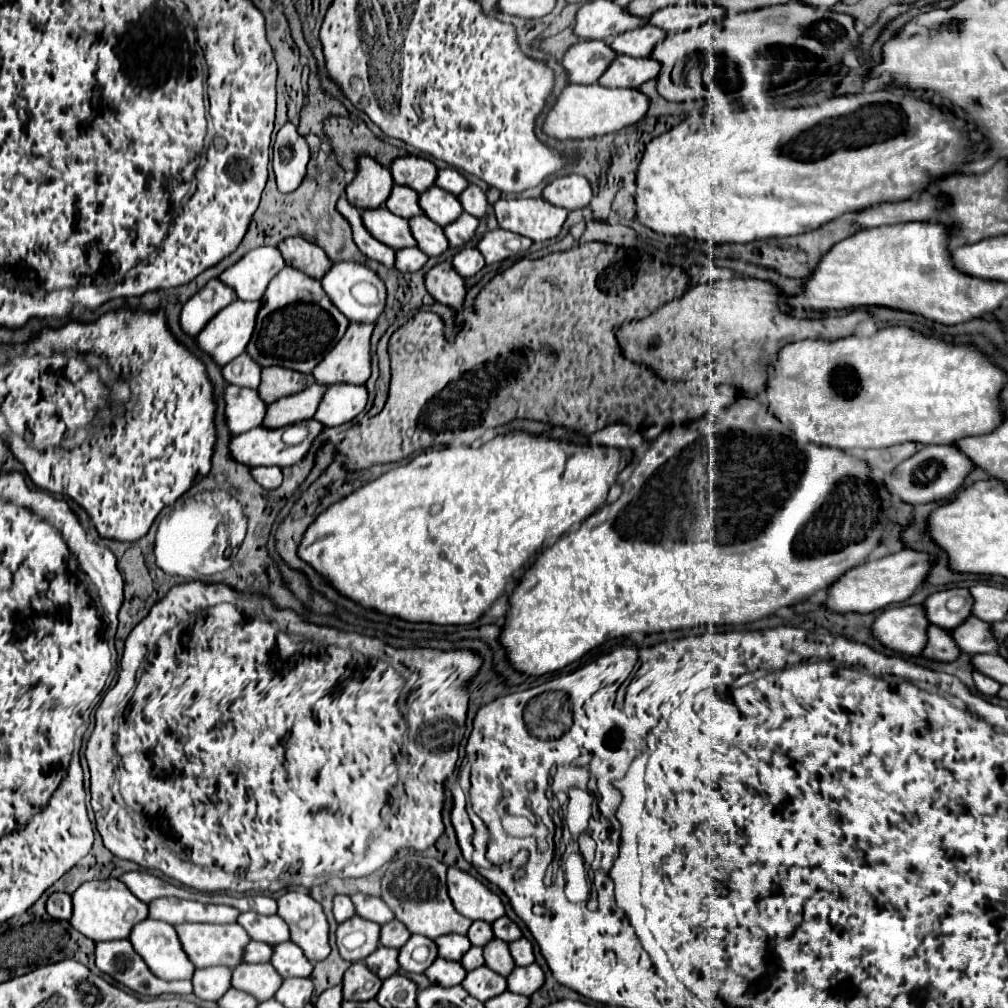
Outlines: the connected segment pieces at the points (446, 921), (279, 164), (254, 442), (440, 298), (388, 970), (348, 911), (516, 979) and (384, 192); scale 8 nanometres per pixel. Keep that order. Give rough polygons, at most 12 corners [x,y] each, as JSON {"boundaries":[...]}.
{"boundaries":[[[403,852],[381,898],[411,934],[473,924],[447,896],[443,862]],[[287,120],[273,144],[281,192],[301,184],[309,162],[307,140]],[[309,420],[301,446],[281,442],[281,428],[253,428],[231,440],[237,462],[287,468],[299,464],[327,428]],[[449,262],[425,276],[429,294],[457,314],[455,332],[463,328],[461,308],[465,280]],[[379,946],[365,962],[381,978],[397,974],[397,948]],[[335,896],[333,914],[339,924],[355,916],[351,898]],[[539,964],[517,966],[509,990],[531,996],[545,984]],[[369,156],[359,160],[347,200],[359,210],[381,208],[393,176]]]}

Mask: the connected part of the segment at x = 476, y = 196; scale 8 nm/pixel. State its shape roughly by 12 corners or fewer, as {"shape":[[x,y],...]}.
{"shape":[[479,186],[459,194],[465,212],[475,218],[489,216],[489,202]]}

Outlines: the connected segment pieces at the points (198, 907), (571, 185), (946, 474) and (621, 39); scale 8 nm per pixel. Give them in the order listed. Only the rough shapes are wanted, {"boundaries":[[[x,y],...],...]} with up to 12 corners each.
{"boundaries":[[[181,898],[149,904],[149,918],[167,924],[233,924],[231,906],[209,906]],[[577,174],[555,178],[543,198],[565,210],[589,206],[593,190]],[[925,446],[887,480],[909,504],[951,498],[975,470],[955,446]],[[653,24],[611,42],[615,52],[647,58],[667,34]]]}

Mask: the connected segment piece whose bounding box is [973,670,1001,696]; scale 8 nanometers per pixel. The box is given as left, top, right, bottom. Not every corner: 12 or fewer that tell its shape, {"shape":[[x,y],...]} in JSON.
{"shape":[[973,672],[979,692],[995,696],[1001,688],[997,680],[981,672]]}

